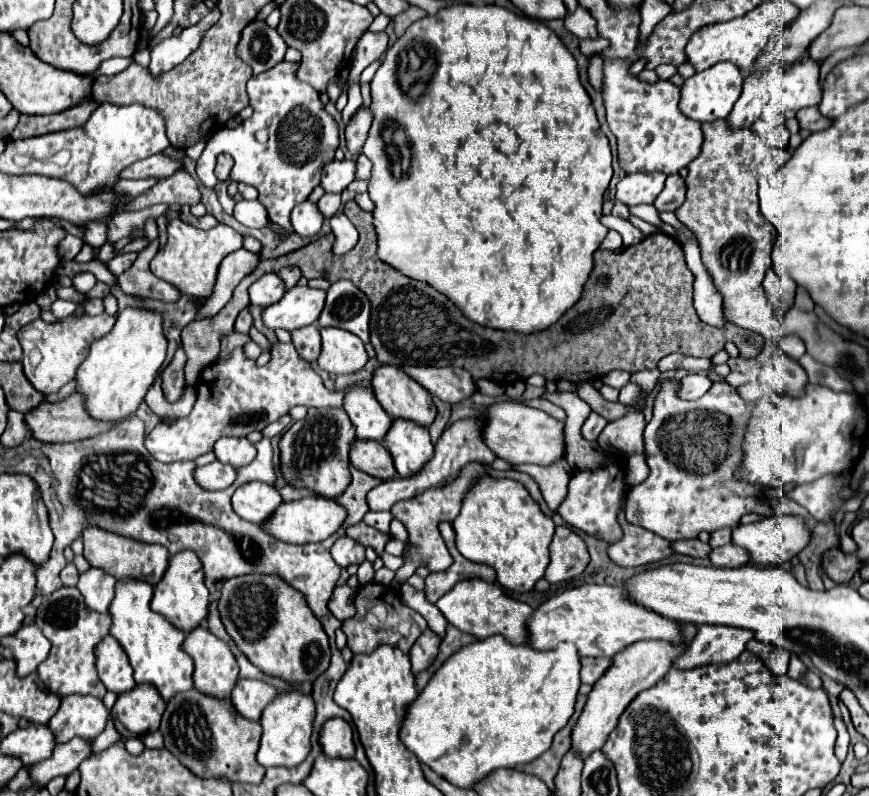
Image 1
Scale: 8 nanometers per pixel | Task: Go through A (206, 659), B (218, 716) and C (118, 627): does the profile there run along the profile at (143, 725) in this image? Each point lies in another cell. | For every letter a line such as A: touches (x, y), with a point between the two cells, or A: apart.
A: apart
B: touches (161, 716)
C: touches (156, 690)

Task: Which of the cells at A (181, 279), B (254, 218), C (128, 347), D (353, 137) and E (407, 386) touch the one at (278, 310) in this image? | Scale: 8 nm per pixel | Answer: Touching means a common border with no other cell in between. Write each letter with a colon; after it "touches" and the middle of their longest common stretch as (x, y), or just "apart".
A: apart
B: apart
C: apart
D: apart
E: apart

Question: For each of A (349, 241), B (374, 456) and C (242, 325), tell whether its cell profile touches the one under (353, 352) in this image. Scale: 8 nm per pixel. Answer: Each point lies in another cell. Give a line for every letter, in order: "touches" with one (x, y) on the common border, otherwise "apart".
A: apart
B: apart
C: apart

